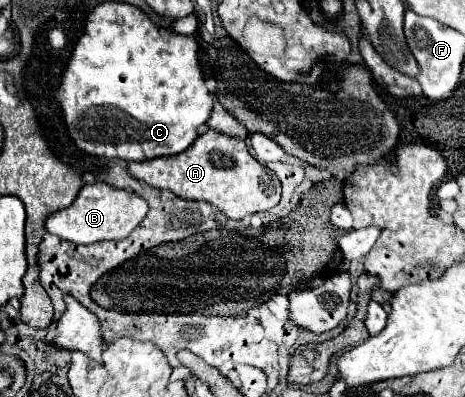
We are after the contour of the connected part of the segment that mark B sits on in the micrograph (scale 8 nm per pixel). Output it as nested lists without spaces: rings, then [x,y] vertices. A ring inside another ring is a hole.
[[[104,182],[86,184],[80,188],[78,198],[72,206],[54,212],[46,218],[46,230],[50,234],[60,236],[62,240],[76,242],[76,244],[94,244],[102,240],[122,240],[126,238],[146,216],[148,204],[144,198],[136,196],[134,192],[112,188]]]

